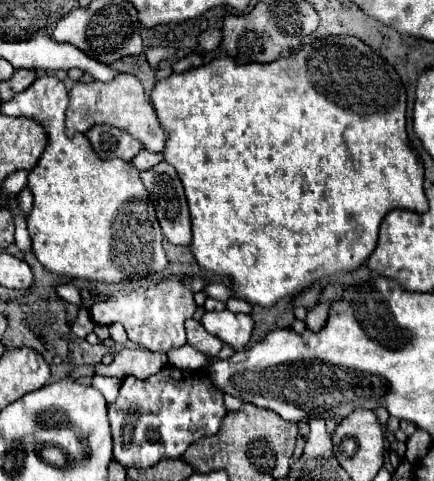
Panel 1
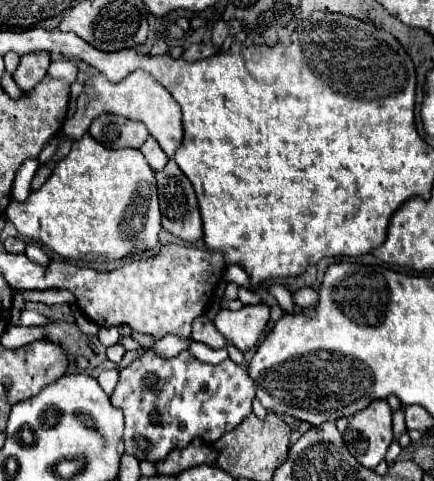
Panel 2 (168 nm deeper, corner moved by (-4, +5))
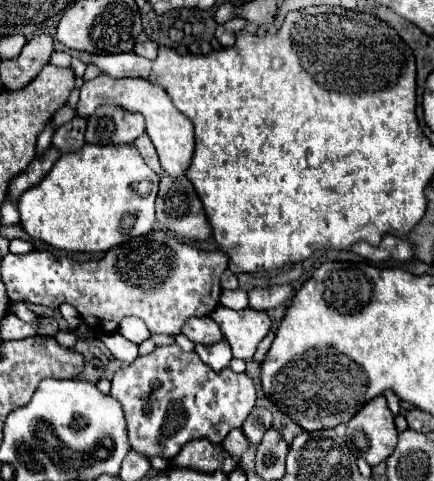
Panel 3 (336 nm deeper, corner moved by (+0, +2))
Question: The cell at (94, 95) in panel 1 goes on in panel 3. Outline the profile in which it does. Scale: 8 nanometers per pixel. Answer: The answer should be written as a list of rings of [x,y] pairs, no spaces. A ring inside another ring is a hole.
[[[100,74],[98,78],[84,82],[80,88],[80,102],[78,102],[78,116],[90,116],[100,104],[114,104],[114,106],[124,106],[128,110],[136,110],[144,114],[146,118],[146,132],[150,140],[154,142],[154,148],[158,152],[162,170],[170,176],[182,176],[194,154],[194,124],[172,104],[170,96],[156,84],[142,80],[142,78],[112,78],[108,74]]]

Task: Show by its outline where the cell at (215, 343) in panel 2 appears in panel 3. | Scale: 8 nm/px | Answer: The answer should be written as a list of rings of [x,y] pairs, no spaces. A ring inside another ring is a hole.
[[[210,316],[188,318],[182,326],[182,334],[188,336],[194,344],[212,344],[222,340],[222,330]]]

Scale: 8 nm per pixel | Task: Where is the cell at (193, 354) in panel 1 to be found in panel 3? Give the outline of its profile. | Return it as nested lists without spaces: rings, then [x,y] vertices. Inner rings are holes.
[[[220,340],[220,342],[210,344],[210,346],[196,344],[196,354],[200,356],[200,360],[206,366],[210,366],[216,372],[226,368],[230,364],[230,360],[232,360],[232,350],[230,350],[230,344],[226,340]]]

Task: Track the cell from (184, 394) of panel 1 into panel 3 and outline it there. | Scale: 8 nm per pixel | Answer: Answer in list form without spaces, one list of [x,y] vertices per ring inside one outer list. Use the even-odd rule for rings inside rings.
[[[172,344],[158,346],[152,354],[138,356],[130,366],[120,368],[112,378],[110,396],[124,408],[134,450],[150,458],[174,458],[186,442],[196,438],[222,444],[226,434],[240,428],[254,408],[256,388],[246,374],[236,374],[230,368],[214,372],[200,362],[196,352],[182,352]]]

